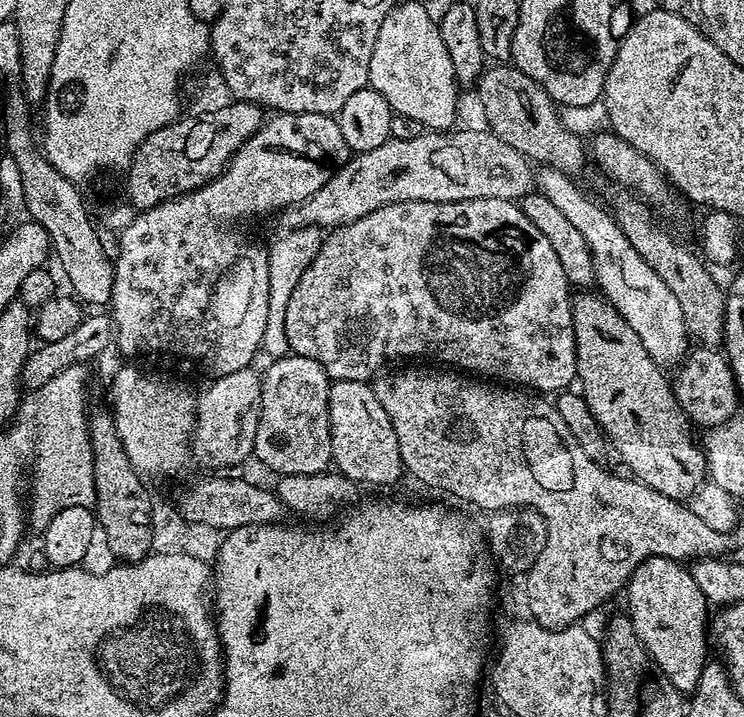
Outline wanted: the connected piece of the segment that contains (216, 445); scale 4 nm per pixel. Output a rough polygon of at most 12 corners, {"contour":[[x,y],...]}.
{"contour":[[259,371],[217,376],[194,404],[190,452],[208,470],[253,455]]}

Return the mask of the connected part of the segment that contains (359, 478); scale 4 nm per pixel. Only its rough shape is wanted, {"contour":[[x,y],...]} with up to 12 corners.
{"contour":[[362,380],[328,389],[332,464],[357,485],[405,471],[398,437]]}

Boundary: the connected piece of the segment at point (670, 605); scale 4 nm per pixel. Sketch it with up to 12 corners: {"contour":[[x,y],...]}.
{"contour":[[652,556],[626,585],[638,638],[681,694],[702,678],[708,599]]}

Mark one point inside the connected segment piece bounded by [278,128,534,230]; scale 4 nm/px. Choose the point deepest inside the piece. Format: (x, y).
(441, 165)

